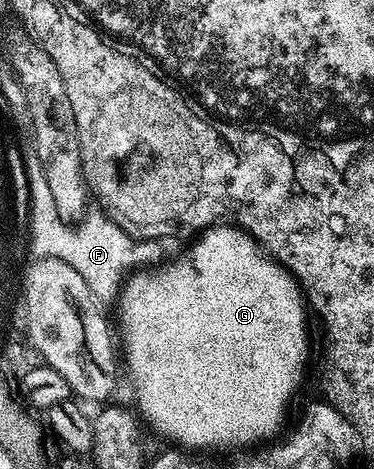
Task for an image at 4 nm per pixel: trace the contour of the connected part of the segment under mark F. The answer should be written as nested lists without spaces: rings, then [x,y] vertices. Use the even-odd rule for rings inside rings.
[[[32,147],[29,151],[20,152],[20,160],[26,163],[26,176],[30,189],[28,212],[30,212],[30,248],[37,259],[56,258],[68,262],[84,282],[103,302],[119,299],[123,291],[122,283],[133,268],[145,269],[154,266],[162,256],[162,248],[154,240],[133,240],[127,229],[119,221],[111,218],[105,211],[87,211],[78,225],[65,224],[56,210],[56,201],[52,199],[52,189],[48,187],[48,178],[44,178],[44,166]]]

